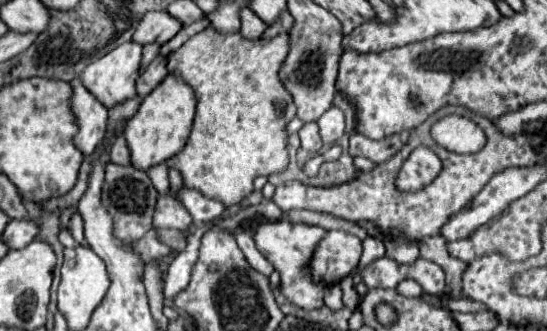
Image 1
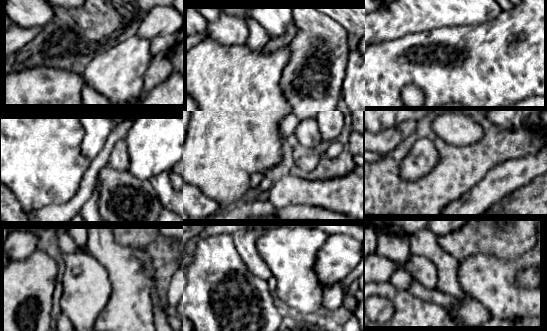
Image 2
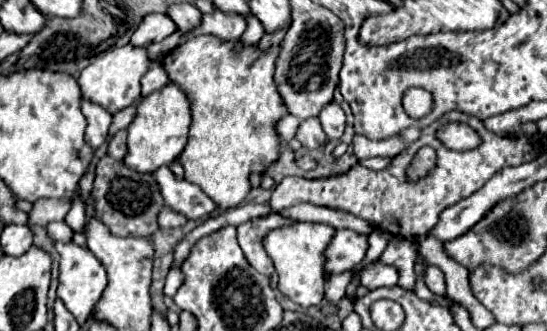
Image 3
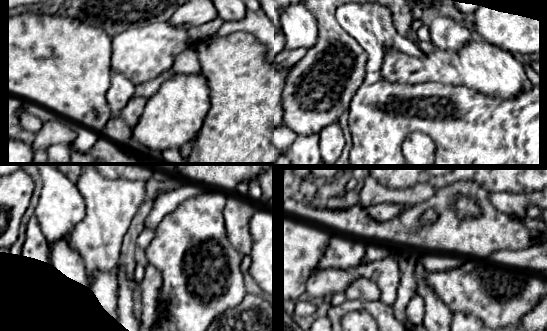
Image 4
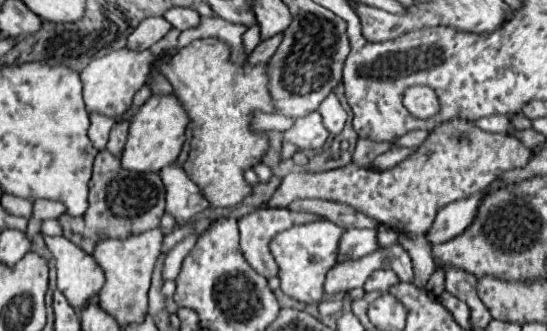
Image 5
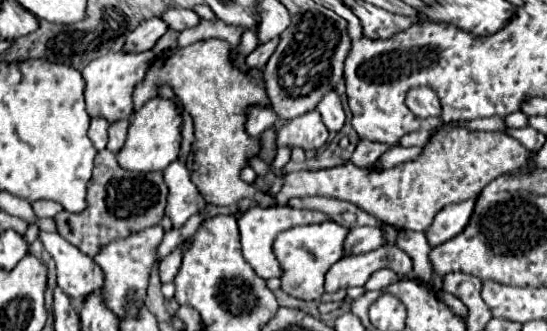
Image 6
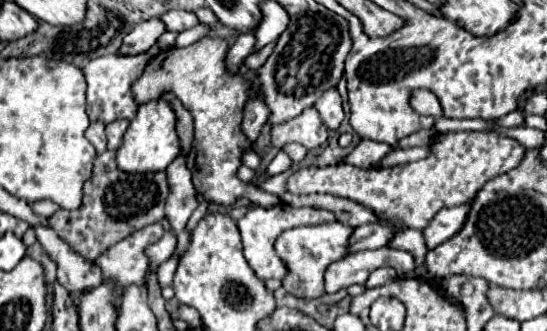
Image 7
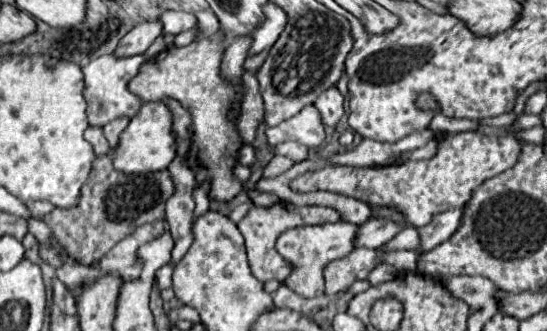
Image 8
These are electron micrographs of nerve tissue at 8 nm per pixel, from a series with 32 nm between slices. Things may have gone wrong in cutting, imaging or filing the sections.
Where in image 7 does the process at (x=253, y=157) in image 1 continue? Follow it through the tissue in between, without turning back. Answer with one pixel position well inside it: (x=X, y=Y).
(x=196, y=75)

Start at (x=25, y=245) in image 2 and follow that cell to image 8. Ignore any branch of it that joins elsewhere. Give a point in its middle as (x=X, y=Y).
(x=7, y=254)

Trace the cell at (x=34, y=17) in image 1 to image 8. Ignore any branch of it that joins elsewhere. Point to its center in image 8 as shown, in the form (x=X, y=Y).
(x=11, y=24)

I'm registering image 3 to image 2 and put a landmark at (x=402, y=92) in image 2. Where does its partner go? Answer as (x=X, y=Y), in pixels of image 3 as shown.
(x=406, y=97)

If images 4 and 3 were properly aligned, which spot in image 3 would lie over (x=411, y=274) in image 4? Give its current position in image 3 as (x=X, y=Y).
(x=422, y=250)

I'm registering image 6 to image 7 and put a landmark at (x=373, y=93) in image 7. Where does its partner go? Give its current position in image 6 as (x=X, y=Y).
(x=373, y=93)

